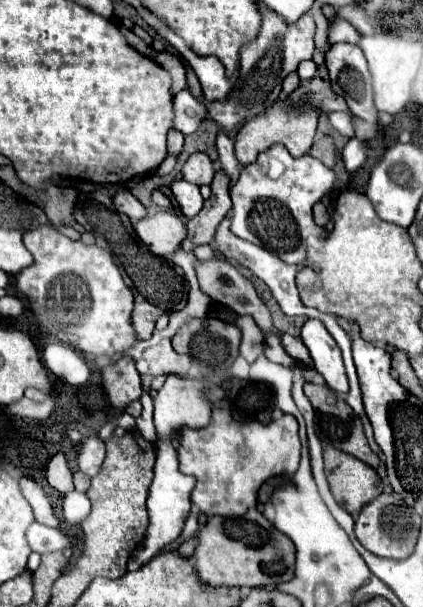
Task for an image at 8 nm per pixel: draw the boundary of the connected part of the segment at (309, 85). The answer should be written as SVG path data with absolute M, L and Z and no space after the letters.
M318 67L318 73L314 79L304 81L294 93L290 93L286 99L276 101L266 113L258 115L254 121L248 121L246 125L242 125L242 129L236 135L234 141L234 153L236 159L242 165L254 163L258 153L280 143L284 145L292 157L302 157L310 151L312 141L314 141L314 133L316 133L316 125L318 125L318 117L320 113L328 113L328 111L346 111L348 105L344 101L344 97L336 95L330 87L330 79L328 79L328 71L326 67Z

